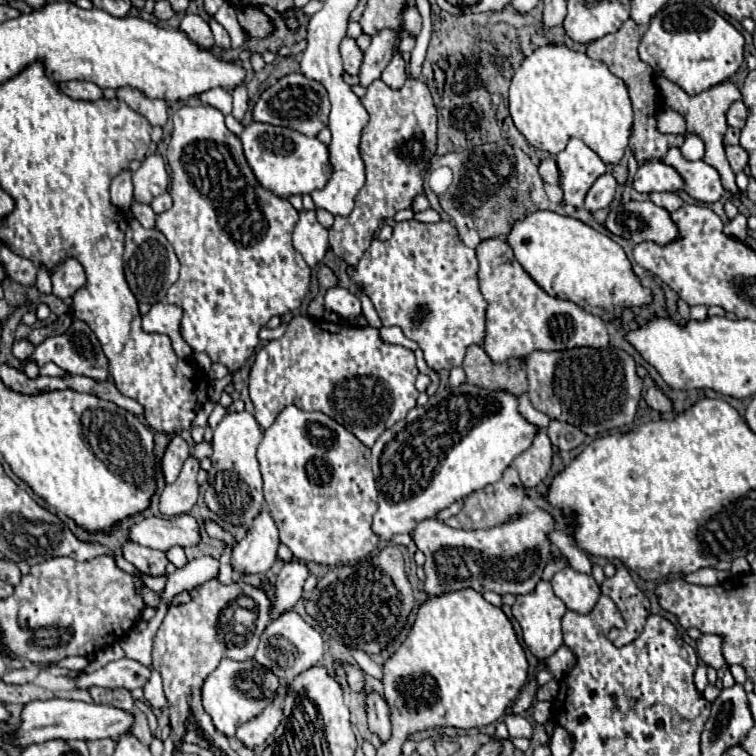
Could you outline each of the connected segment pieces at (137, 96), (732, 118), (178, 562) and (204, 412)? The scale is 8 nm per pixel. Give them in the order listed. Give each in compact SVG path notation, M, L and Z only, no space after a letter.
M132 87L118 89L118 99L124 101L132 111L140 113L142 117L146 117L150 125L158 125L158 127L164 127L166 125L168 105L164 101L148 99L148 97L144 97L140 91L136 91Z
M736 101L736 103L728 109L728 115L726 115L728 125L730 125L730 127L738 127L738 129L742 129L742 127L746 125L746 115L748 115L746 105L744 105L742 101Z
M170 547L170 551L166 551L166 557L168 557L168 561L174 563L176 567L186 565L186 555L184 555L184 549L182 549L182 547Z
M207 401L203 405L202 409L200 409L200 411L198 411L198 413L196 414L196 417L194 418L194 420L191 423L191 427L190 427L189 431L191 431L191 429L196 426L201 426L201 427L206 426L208 417L211 414L211 412L213 411L215 405L216 405L216 403L214 403L212 401Z

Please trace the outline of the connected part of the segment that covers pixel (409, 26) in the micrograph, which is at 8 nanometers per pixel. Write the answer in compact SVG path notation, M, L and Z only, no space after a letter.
M416 7L406 9L406 15L404 15L404 29L406 29L408 35L412 35L412 37L418 37L418 35L420 35L422 19L420 19L420 13L416 11Z

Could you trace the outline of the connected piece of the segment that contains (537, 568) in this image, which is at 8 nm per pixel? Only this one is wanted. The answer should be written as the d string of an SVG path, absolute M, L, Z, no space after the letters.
M540 507L532 513L524 513L516 521L482 531L452 529L442 521L424 519L414 527L412 539L426 555L426 593L442 595L464 587L472 587L474 591L494 591L498 595L532 593L542 579L544 567L552 559L554 545L548 535L554 531L554 525L554 517Z

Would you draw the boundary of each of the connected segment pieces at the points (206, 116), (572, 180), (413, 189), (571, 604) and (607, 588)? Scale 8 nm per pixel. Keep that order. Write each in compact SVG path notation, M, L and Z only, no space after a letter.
M202 105L200 107L182 107L182 109L178 109L174 113L172 119L174 119L174 131L172 131L172 139L168 143L168 165L172 169L170 195L172 195L174 205L172 205L172 209L156 215L156 227L164 233L164 237L174 247L176 257L178 257L178 261L180 261L182 267L180 267L180 279L168 289L166 301L174 303L174 305L180 305L184 309L184 317L182 317L182 325L180 327L182 327L182 337L188 341L188 345L196 353L198 351L208 353L212 361L224 363L234 373L254 353L254 349L258 345L258 331L260 331L260 327L264 327L268 323L268 319L274 317L274 315L284 315L284 313L296 311L300 307L304 295L310 289L310 267L304 263L302 255L298 255L294 251L294 247L292 247L292 227L294 227L294 223L298 219L298 211L288 201L282 201L278 195L274 195L272 191L266 191L262 185L260 185L260 193L256 191L258 189L258 179L254 177L254 173L250 171L250 165L246 163L246 155L242 151L242 141L232 131L228 131L228 127L224 123L224 115L218 109L214 109L214 107L202 107Z
M570 139L566 149L556 155L560 169L560 187L564 191L564 203L582 207L590 185L606 173L606 163L580 139Z
M408 77L398 91L386 87L386 83L378 79L370 83L370 87L366 89L366 95L362 97L362 105L370 113L370 121L364 127L362 141L360 141L360 153L366 163L366 183L356 197L354 211L348 217L336 217L330 229L330 249L334 251L336 257L344 259L348 265L356 265L364 255L364 251L370 247L378 231L378 221L394 217L396 211L408 209L416 195L424 195L424 175L430 167L430 159L436 153L436 129L438 129L436 107L426 83L422 83L420 79Z
M566 565L552 577L552 587L558 599L566 603L568 609L576 613L588 613L600 597L600 587L592 575L580 573Z
M620 565L616 569L614 577L604 579L602 593L608 595L616 603L616 607L618 607L618 611L620 611L624 623L626 623L624 629L612 627L608 639L616 647L632 643L644 629L646 617L650 615L650 601L638 589L638 585L634 583L630 571L624 565Z

